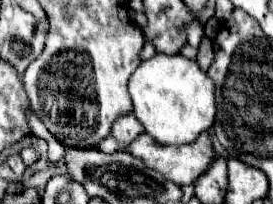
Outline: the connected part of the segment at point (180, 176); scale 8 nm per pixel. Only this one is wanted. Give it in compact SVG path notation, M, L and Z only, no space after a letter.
M204 131L194 143L182 145L182 147L166 147L166 145L160 145L156 139L152 139L150 135L142 133L136 141L130 143L130 153L136 155L136 157L140 157L150 169L160 171L166 179L174 181L176 185L192 185L202 173L206 173L206 169L210 167L210 163L216 157L214 147L212 147L212 139L210 139L210 133L208 131Z

